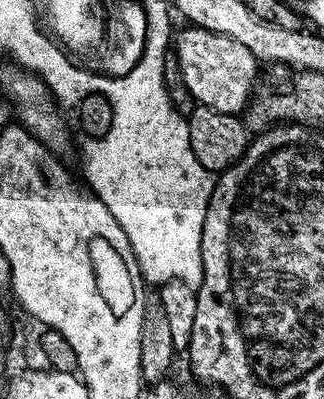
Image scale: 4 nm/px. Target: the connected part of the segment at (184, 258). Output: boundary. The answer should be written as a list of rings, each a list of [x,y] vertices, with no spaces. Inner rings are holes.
[[[145,46],[145,54],[137,56],[129,62],[125,62],[123,66],[111,66],[111,92],[106,98],[111,102],[113,107],[113,121],[111,122],[111,130],[107,130],[104,138],[94,139],[92,142],[85,142],[81,148],[81,152],[85,155],[85,172],[89,175],[88,187],[94,196],[98,196],[103,202],[103,206],[107,206],[107,210],[111,210],[111,214],[115,214],[115,222],[119,222],[119,226],[123,226],[123,234],[127,234],[127,242],[131,242],[131,252],[133,257],[137,259],[137,267],[140,268],[141,274],[146,285],[154,284],[160,286],[178,280],[194,290],[201,285],[203,278],[203,254],[201,253],[201,239],[203,238],[203,218],[207,218],[207,206],[209,199],[213,193],[215,183],[214,173],[208,172],[205,167],[197,161],[195,154],[191,150],[191,138],[189,137],[189,121],[182,113],[178,112],[175,107],[174,97],[169,97],[169,88],[165,85],[165,59],[167,53],[162,48],[147,48]]]

